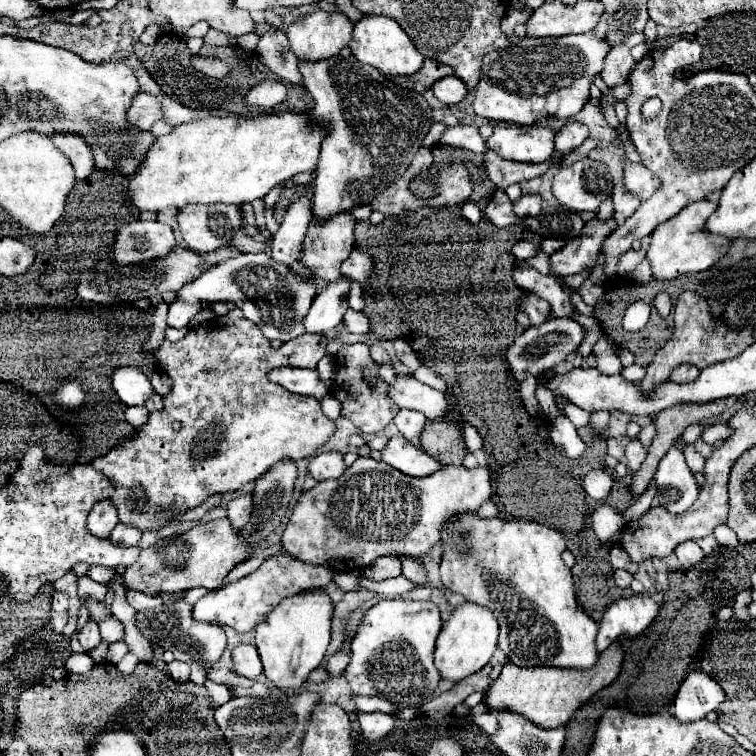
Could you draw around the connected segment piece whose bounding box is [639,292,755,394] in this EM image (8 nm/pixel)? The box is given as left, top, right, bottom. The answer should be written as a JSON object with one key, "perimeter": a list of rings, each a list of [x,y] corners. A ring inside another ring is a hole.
{"perimeter":[[[683,292],[673,306],[673,316],[675,316],[673,336],[655,354],[653,362],[647,366],[645,378],[639,382],[639,388],[645,394],[651,394],[659,384],[669,380],[671,372],[681,364],[695,364],[699,370],[703,370],[707,366],[725,362],[725,360],[741,354],[747,346],[751,346],[755,342],[751,330],[731,332],[725,328],[721,318],[709,318],[709,306],[697,292]]]}

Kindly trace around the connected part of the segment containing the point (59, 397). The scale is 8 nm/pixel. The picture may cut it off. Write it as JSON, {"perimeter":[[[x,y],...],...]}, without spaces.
{"perimeter":[[[69,382],[55,394],[55,400],[57,400],[57,404],[65,406],[67,410],[77,410],[85,400],[85,392],[81,390],[79,384]]]}

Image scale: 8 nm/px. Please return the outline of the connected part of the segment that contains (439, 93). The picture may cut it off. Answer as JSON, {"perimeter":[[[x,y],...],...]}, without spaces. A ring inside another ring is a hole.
{"perimeter":[[[445,76],[445,78],[437,80],[431,90],[433,90],[435,98],[443,104],[459,104],[467,94],[465,84],[457,76]]]}

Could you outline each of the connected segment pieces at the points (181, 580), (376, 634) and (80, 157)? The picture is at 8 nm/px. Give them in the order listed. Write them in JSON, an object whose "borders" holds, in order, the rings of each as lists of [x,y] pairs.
{"borders":[[[[211,520],[195,526],[193,530],[159,540],[157,544],[141,550],[139,562],[133,562],[123,572],[123,582],[129,590],[139,590],[149,596],[159,596],[163,592],[185,592],[191,588],[217,590],[223,586],[227,572],[249,558],[253,552],[247,548],[239,532],[231,528],[229,520]]],[[[379,600],[361,618],[353,638],[351,638],[351,660],[345,668],[345,678],[353,692],[359,696],[379,696],[389,702],[399,702],[403,706],[417,706],[423,698],[431,696],[439,684],[439,672],[433,666],[433,650],[437,636],[441,632],[443,620],[439,608],[433,602],[419,600]]],[[[53,132],[47,134],[53,144],[71,160],[73,170],[75,170],[75,178],[85,180],[95,164],[93,164],[93,148],[87,144],[87,140],[81,134],[75,132]]]]}

